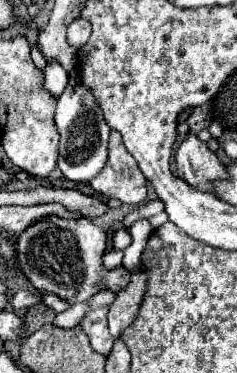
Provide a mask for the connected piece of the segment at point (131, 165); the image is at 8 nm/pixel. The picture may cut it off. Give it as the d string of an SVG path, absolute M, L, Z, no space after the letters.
M116 130L110 132L107 166L91 180L91 186L95 192L125 204L141 204L147 196L147 180L135 158L125 150L121 134Z

